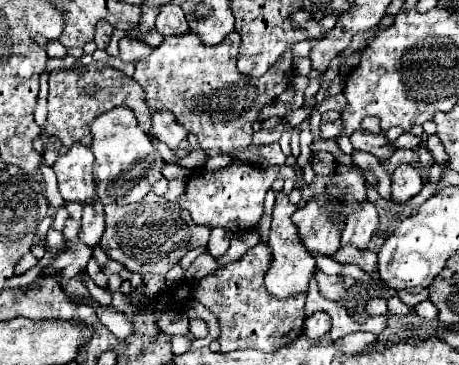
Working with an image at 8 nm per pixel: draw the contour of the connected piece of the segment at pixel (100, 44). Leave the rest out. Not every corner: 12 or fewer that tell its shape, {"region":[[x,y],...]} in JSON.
{"region":[[107,21],[95,25],[95,45],[105,49],[109,45],[113,27]]}

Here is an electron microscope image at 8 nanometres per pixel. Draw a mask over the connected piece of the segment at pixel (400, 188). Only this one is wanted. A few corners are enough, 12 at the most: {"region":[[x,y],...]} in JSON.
{"region":[[399,165],[391,177],[393,201],[403,203],[423,189],[419,169]]}

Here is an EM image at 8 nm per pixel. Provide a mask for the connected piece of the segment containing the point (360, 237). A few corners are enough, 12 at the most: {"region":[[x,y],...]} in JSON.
{"region":[[373,203],[353,213],[343,229],[343,245],[365,249],[379,229]]}

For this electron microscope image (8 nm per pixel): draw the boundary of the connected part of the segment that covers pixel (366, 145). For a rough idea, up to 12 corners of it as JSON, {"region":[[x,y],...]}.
{"region":[[383,133],[351,135],[355,149],[389,159],[395,151]]}

